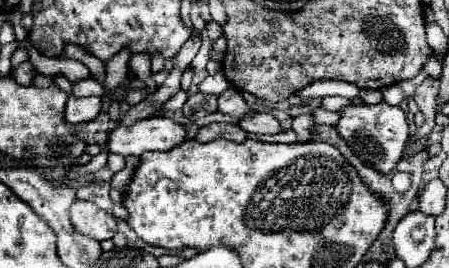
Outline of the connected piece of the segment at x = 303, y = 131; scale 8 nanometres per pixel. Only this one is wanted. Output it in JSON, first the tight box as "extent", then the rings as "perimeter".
{"extent":[292,113,314,141],"perimeter":[[[306,113],[306,115],[298,115],[296,119],[292,119],[292,129],[298,133],[298,141],[308,141],[310,139],[310,133],[314,131],[314,121],[312,121],[312,115]]]}

